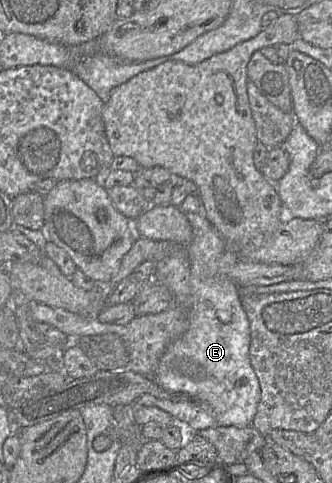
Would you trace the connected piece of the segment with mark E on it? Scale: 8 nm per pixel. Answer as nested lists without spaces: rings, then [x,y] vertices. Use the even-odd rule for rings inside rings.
[[[202,212],[186,216],[193,230],[193,238],[185,246],[192,290],[189,325],[184,334],[168,344],[152,379],[166,392],[187,393],[195,401],[171,401],[144,394],[136,402],[164,410],[188,432],[217,426],[251,426],[261,388],[249,357],[250,327],[240,302],[240,287],[228,277],[229,270],[241,257],[227,250],[227,243]]]

